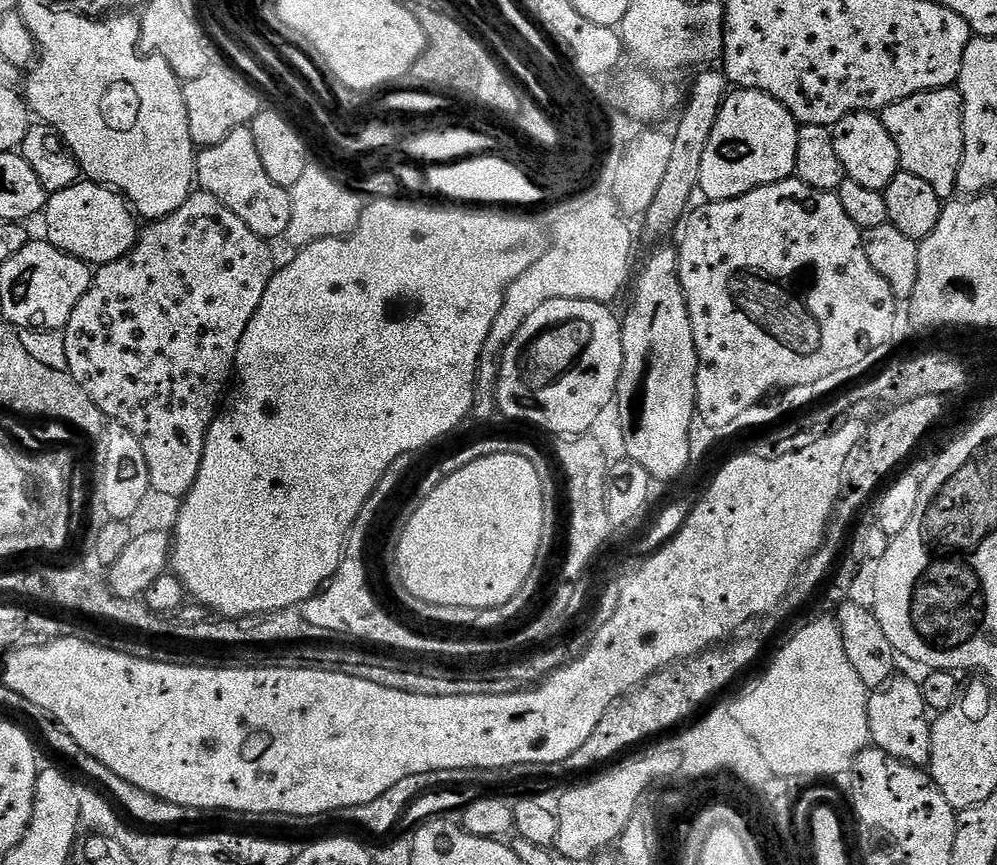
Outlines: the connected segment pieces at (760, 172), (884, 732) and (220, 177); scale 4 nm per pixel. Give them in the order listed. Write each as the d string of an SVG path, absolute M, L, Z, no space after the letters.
M749 88L733 91L725 96L724 104L718 114L718 122L714 122L714 131L710 134L710 142L706 142L706 150L702 154L702 174L698 192L704 195L705 201L733 200L755 188L770 186L774 182L789 179L795 173L798 158L798 134L800 125L796 123L790 110L782 106L770 94L755 92Z
M897 675L883 688L877 688L868 697L868 735L871 743L881 748L890 758L898 758L915 768L932 763L932 720L924 700L924 690L906 677Z
M245 126L226 134L218 146L199 149L196 157L196 184L203 191L214 194L218 202L222 202L254 234L258 234L265 242L275 241L275 236L283 237L290 224L291 194L289 189L278 186L270 174L262 166L262 158L258 158L258 146L254 146L254 134L251 127Z

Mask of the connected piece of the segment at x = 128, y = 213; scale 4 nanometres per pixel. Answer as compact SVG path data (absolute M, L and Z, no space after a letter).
M78 182L66 190L58 190L51 193L48 202L44 206L42 221L48 243L53 244L58 250L86 262L90 266L109 264L118 258L122 258L136 244L138 235L137 217L127 200L119 192L105 188L103 184L93 184L91 182Z

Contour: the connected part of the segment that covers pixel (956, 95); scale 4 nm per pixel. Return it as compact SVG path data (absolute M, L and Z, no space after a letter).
M959 87L939 88L902 98L883 109L882 119L894 146L898 146L900 167L924 179L941 202L957 195L958 170L964 153L964 100Z

